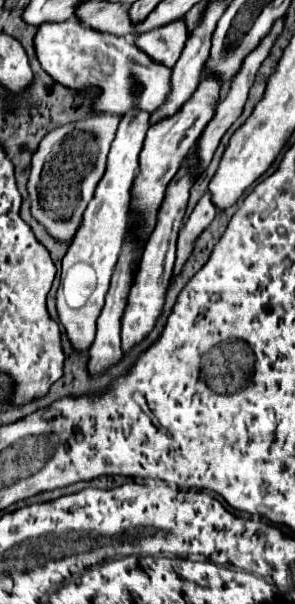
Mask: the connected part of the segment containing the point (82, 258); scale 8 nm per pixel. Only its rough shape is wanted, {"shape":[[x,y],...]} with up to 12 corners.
{"shape":[[150,114],[122,116],[56,294],[88,350],[130,220]]}

